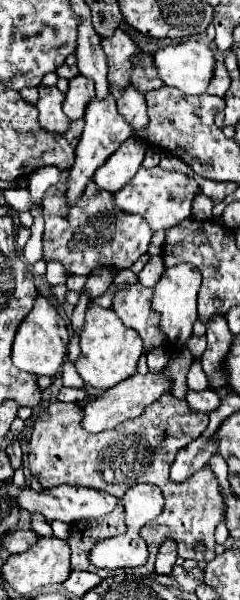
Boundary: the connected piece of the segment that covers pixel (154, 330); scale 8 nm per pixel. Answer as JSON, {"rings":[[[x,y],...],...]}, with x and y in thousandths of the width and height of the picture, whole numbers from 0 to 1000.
{"rings":[[[600,475],[517,478],[483,485],[467,515],[525,545],[575,552],[575,558],[600,568],[600,582],[683,578],[683,575],[700,578],[692,562],[658,555],[658,528],[642,528],[642,518],[625,515],[625,495],[633,495],[633,482]]]}

